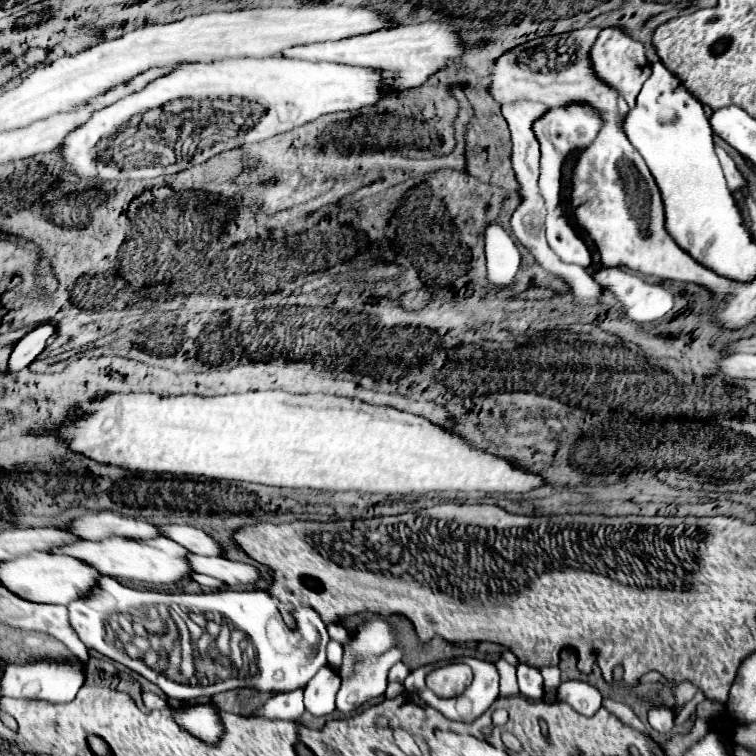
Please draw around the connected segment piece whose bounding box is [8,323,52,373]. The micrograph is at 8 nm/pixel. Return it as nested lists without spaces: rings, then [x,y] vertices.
[[[46,323],[34,331],[30,331],[26,337],[22,337],[16,343],[16,347],[8,359],[8,373],[16,373],[20,369],[26,369],[44,351],[46,339],[50,335],[52,335],[52,325]]]

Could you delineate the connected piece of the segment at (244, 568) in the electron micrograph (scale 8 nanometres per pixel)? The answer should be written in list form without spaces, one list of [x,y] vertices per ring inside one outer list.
[[[192,555],[190,561],[192,561],[194,571],[218,577],[226,581],[226,585],[230,587],[256,583],[260,579],[260,569],[250,563],[238,563],[224,557],[202,557],[202,555]]]

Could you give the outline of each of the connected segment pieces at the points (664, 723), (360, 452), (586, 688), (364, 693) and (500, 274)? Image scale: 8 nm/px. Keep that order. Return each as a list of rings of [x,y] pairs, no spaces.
[[[664,705],[652,707],[652,709],[648,711],[648,721],[650,721],[650,725],[652,725],[656,731],[660,731],[660,733],[668,733],[668,731],[674,727],[674,717],[676,717],[674,709],[664,707]]]
[[[252,391],[252,393],[238,393],[238,395],[224,395],[224,397],[198,397],[198,395],[180,395],[180,397],[160,397],[154,393],[112,393],[104,395],[92,403],[82,405],[82,417],[78,421],[68,421],[64,429],[60,431],[60,437],[70,445],[72,451],[82,453],[90,459],[96,459],[100,463],[120,465],[134,471],[154,471],[154,473],[188,473],[188,475],[206,475],[212,479],[236,479],[236,481],[250,481],[250,483],[264,483],[274,487],[292,487],[292,489],[320,489],[320,491],[362,491],[362,493],[386,493],[386,495],[408,495],[408,493],[442,493],[442,491],[462,491],[462,493],[530,493],[532,489],[538,489],[546,485],[546,479],[538,473],[530,473],[522,465],[516,465],[510,459],[492,455],[472,443],[468,443],[464,437],[460,437],[456,431],[446,429],[442,425],[436,425],[420,415],[412,415],[406,411],[398,411],[394,407],[386,405],[370,405],[360,399],[350,397],[338,397],[338,395],[298,395],[298,393],[286,393],[286,391]]]
[[[564,681],[564,683],[560,683],[558,699],[572,705],[584,717],[592,717],[602,707],[600,691],[586,681]]]
[[[392,649],[376,661],[360,661],[356,673],[350,679],[342,681],[342,687],[336,695],[336,709],[342,713],[350,713],[372,697],[384,695],[388,669],[402,659],[402,649]]]
[[[490,221],[484,231],[486,237],[486,267],[488,281],[496,287],[506,287],[514,281],[520,267],[520,251],[508,229],[500,221]]]

